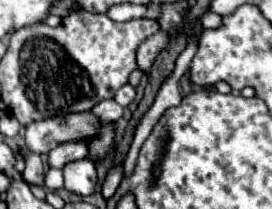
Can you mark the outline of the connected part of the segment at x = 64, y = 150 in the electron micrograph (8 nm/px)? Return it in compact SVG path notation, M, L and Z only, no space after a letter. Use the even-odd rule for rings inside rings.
M79 141L79 143L63 143L59 147L55 147L49 153L49 167L57 167L63 169L67 163L71 161L79 161L87 157L87 143Z

